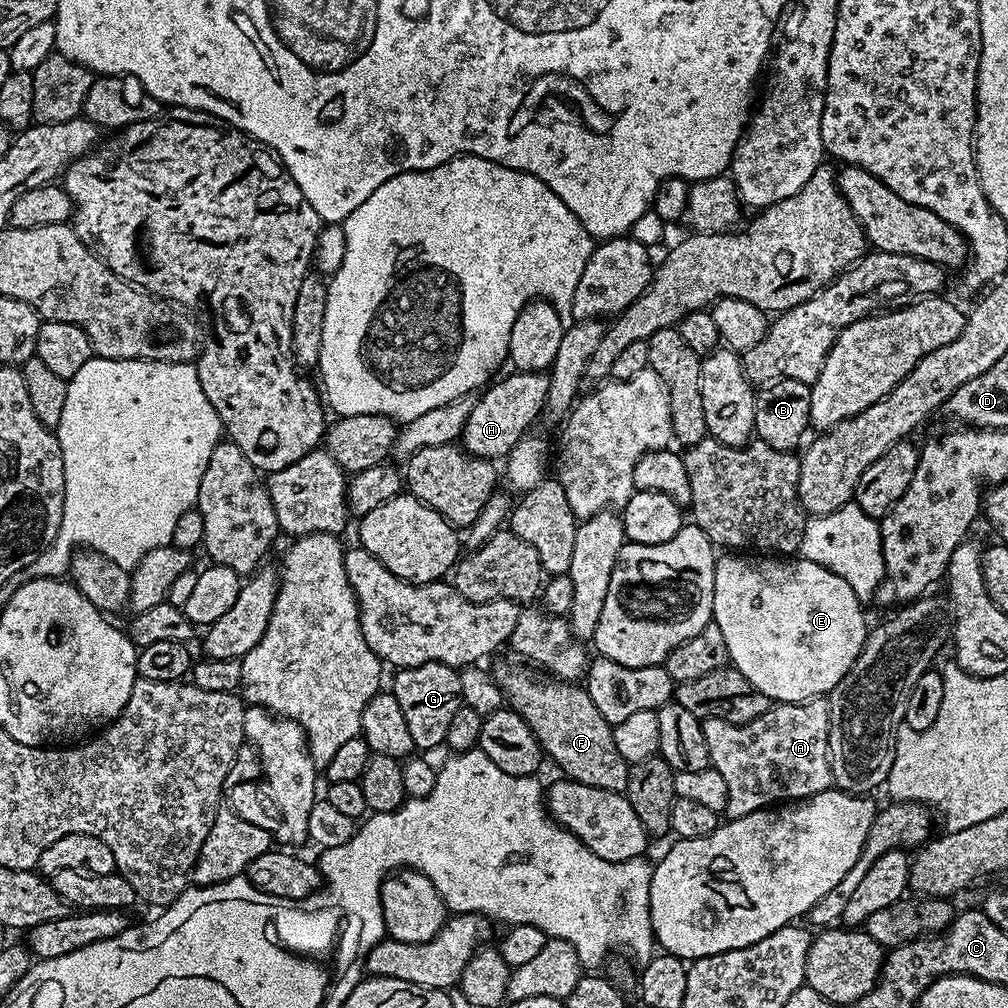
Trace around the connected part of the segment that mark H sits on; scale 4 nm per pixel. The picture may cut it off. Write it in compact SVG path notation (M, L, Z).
M512 370L509 373L509 376L502 377L497 384L489 383L479 393L480 400L478 396L464 423L462 433L464 451L480 456L483 460L495 461L496 456L507 457L512 447L522 437L522 433L529 429L528 423L546 408L549 377L544 372Z

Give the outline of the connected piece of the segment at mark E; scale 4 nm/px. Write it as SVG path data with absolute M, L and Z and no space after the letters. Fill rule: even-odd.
M721 555L717 559L716 569L714 570L714 610L712 611L712 618L718 626L718 630L722 630L723 636L726 638L726 650L731 667L737 668L742 674L746 674L746 678L750 678L750 682L754 682L754 686L758 686L758 690L762 690L762 694L769 696L773 702L803 704L806 700L827 697L828 693L834 690L834 686L838 686L838 682L842 682L842 678L846 678L850 666L854 666L862 646L868 641L870 624L864 621L864 612L860 609L859 598L856 597L859 596L857 589L852 588L850 582L838 578L838 574L834 574L830 570L803 558L792 558L785 562L780 558L752 558L756 560L747 560L744 556L747 555Z

